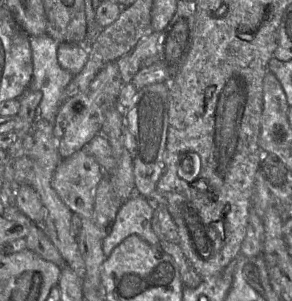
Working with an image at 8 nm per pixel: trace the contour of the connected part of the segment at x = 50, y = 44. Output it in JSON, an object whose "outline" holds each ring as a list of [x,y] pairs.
{"outline":[[[47,34],[30,37],[33,77],[28,88],[42,92],[37,118],[53,121],[61,96],[73,75],[62,68],[57,59],[59,43]]]}

